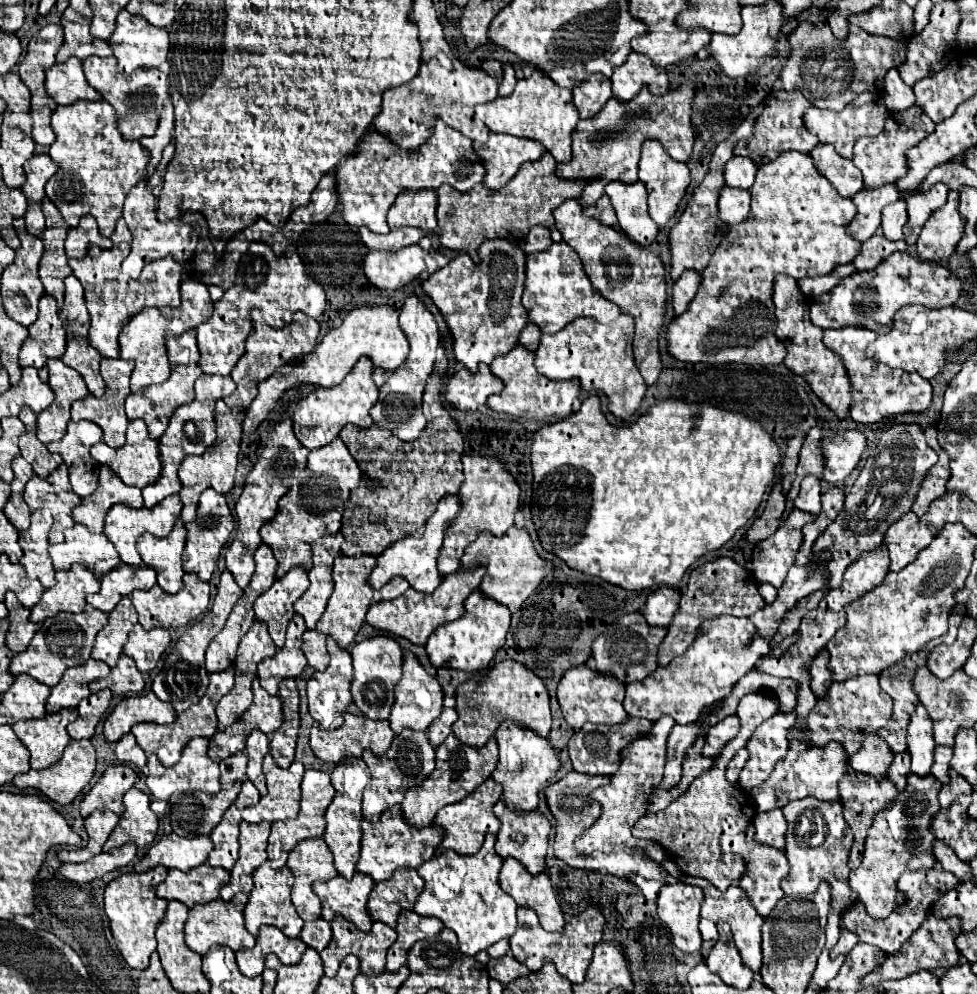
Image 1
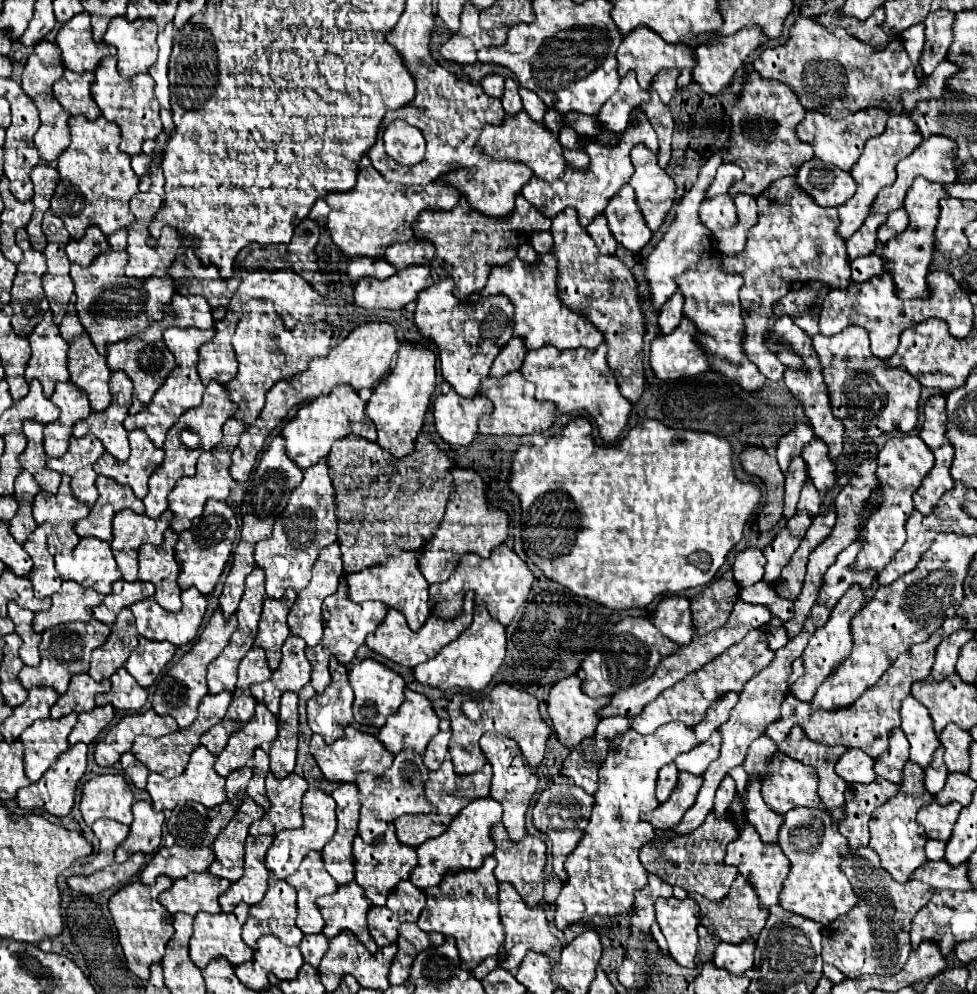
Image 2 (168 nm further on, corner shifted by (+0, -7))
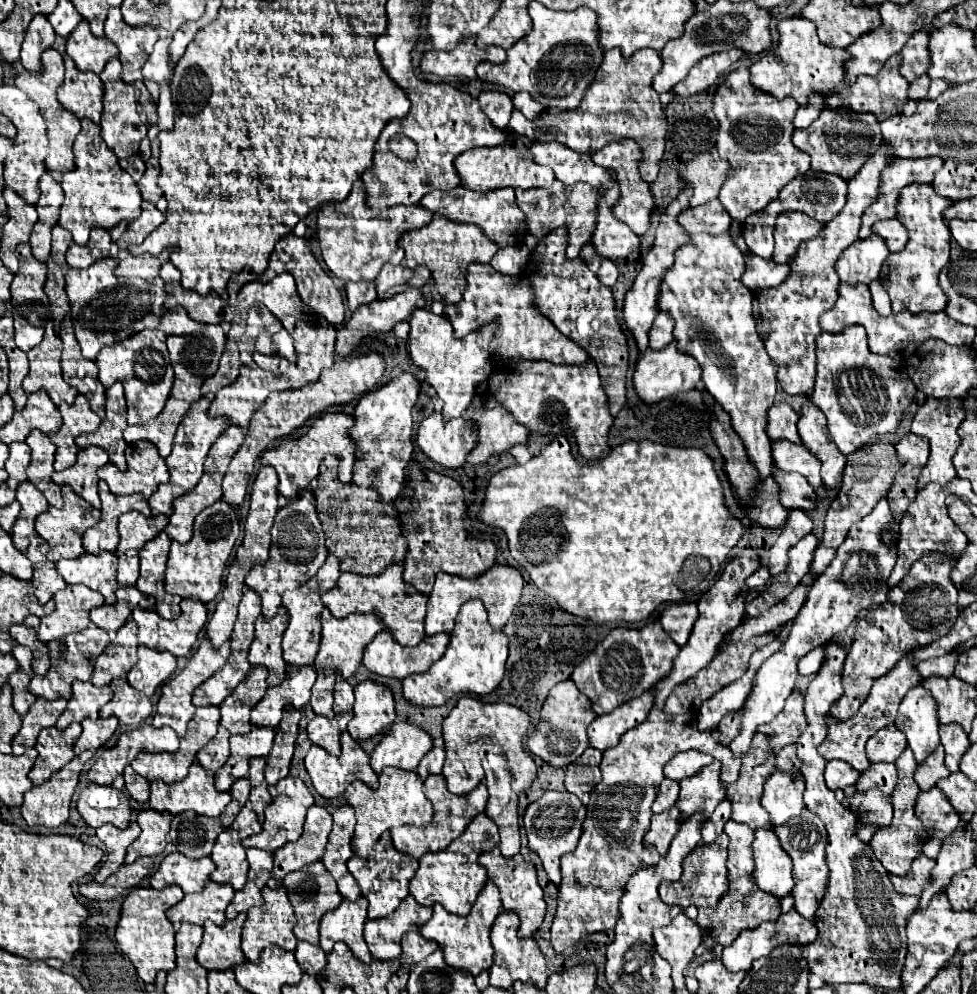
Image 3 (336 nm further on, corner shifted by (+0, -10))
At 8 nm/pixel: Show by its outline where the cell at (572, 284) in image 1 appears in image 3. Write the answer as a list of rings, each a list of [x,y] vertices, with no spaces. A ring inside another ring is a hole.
[[[470,265],[466,279],[468,279],[468,287],[462,295],[462,301],[444,307],[444,315],[450,319],[450,323],[454,327],[454,337],[462,339],[470,331],[476,331],[478,327],[486,325],[488,321],[500,317],[500,327],[496,331],[496,339],[490,343],[490,355],[492,357],[498,357],[502,361],[512,361],[512,363],[522,361],[522,359],[546,359],[546,361],[552,361],[552,363],[574,363],[574,365],[582,365],[590,359],[590,355],[586,355],[586,351],[582,351],[582,347],[572,343],[572,339],[566,339],[566,335],[562,335],[554,325],[550,325],[550,319],[546,319],[532,305],[534,287],[530,287],[530,279],[526,279],[526,275],[512,277],[512,275],[498,273],[498,271],[488,273],[488,265]]]

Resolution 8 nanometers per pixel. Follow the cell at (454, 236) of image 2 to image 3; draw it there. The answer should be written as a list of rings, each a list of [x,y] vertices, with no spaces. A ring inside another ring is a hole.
[[[436,215],[422,229],[406,231],[400,237],[398,245],[406,251],[404,265],[418,267],[424,263],[430,267],[436,287],[446,303],[458,303],[458,299],[462,299],[462,287],[466,285],[466,267],[470,263],[490,263],[500,249],[498,243],[490,243],[490,239],[482,235],[480,227],[470,223],[454,223],[450,219],[442,219],[440,215]]]

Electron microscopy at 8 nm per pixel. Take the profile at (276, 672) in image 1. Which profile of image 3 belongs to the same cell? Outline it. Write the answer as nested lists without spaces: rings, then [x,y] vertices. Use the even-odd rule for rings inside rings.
[[[286,665],[286,679],[278,687],[268,687],[264,699],[254,705],[252,725],[278,727],[282,719],[282,709],[286,705],[294,705],[296,709],[304,707],[310,701],[310,689],[316,681],[316,671],[312,665],[306,667],[290,667]]]

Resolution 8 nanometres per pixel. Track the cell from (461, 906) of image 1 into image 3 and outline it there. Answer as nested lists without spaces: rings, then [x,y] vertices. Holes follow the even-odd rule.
[[[486,881],[486,887],[482,887],[478,899],[474,901],[472,911],[466,917],[448,913],[444,907],[438,907],[438,903],[432,909],[434,909],[434,915],[432,915],[432,919],[428,923],[422,925],[420,933],[426,939],[436,941],[444,949],[446,963],[452,965],[452,967],[456,967],[456,969],[468,971],[474,977],[480,971],[490,969],[492,967],[492,957],[494,957],[494,947],[490,943],[490,929],[492,929],[492,923],[494,923],[496,915],[502,911],[500,895],[498,895],[498,889],[494,887],[494,883]]]

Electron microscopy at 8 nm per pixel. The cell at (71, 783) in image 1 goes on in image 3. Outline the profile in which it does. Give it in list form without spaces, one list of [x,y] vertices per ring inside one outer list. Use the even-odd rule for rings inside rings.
[[[74,757],[66,767],[56,771],[50,781],[32,787],[24,795],[24,803],[20,805],[20,811],[30,827],[32,825],[60,827],[66,823],[70,799],[78,785],[78,775],[82,767],[84,767],[84,759]]]

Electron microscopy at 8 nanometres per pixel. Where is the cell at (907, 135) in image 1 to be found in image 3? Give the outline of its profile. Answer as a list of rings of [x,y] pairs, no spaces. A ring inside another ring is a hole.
[[[884,141],[874,155],[868,157],[862,171],[854,175],[854,179],[848,179],[848,201],[846,207],[830,221],[826,223],[824,231],[810,241],[804,241],[794,257],[794,263],[790,263],[792,275],[782,285],[774,289],[762,289],[754,293],[754,317],[758,335],[764,341],[766,353],[778,367],[778,381],[786,393],[800,393],[810,395],[814,391],[816,381],[816,355],[814,355],[814,343],[816,337],[822,333],[818,317],[834,307],[838,299],[838,275],[834,269],[834,263],[838,261],[840,253],[858,239],[860,231],[860,219],[862,211],[878,199],[878,187],[882,185],[882,171],[892,163],[894,151]]]

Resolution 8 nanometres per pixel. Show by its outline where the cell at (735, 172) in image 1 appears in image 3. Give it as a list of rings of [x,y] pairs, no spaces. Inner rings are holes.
[[[702,153],[688,161],[682,169],[682,177],[686,183],[694,187],[694,195],[690,199],[692,207],[698,207],[714,197],[718,197],[718,191],[730,171],[730,163],[724,159],[714,159],[710,153]]]

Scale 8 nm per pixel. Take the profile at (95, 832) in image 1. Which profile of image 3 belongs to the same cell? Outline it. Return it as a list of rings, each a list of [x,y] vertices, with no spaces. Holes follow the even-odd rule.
[[[132,821],[126,829],[118,829],[114,825],[102,825],[96,829],[96,837],[106,845],[106,861],[94,875],[94,881],[102,883],[108,875],[116,873],[116,869],[124,863],[126,847],[140,835],[140,827],[136,821]]]

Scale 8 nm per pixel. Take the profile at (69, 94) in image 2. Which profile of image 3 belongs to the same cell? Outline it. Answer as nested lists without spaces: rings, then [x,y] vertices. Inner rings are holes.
[[[64,57],[66,79],[58,87],[58,101],[78,119],[100,123],[102,115],[102,81],[96,73],[82,73],[70,57]]]

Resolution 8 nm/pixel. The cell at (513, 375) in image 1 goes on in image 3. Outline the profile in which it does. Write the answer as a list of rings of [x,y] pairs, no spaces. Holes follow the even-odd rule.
[[[476,395],[466,411],[466,417],[478,423],[478,443],[470,451],[466,463],[484,463],[492,453],[502,453],[514,445],[526,445],[530,431],[522,423],[514,423],[514,415],[502,405],[486,407],[486,399]]]

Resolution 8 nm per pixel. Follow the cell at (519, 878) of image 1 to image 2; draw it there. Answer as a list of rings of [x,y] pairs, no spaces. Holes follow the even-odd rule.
[[[500,884],[500,922],[504,924],[504,944],[496,956],[498,966],[512,972],[520,966],[520,962],[524,960],[528,950],[534,952],[542,952],[546,956],[550,956],[552,960],[560,960],[560,942],[558,938],[554,938],[552,930],[550,930],[550,922],[546,920],[544,908],[528,908],[522,898],[518,896],[518,892],[514,892],[514,888],[510,888],[508,884]]]

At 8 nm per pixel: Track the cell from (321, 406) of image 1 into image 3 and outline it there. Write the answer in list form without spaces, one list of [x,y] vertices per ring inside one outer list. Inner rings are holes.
[[[324,413],[318,419],[314,419],[312,427],[308,429],[306,435],[296,437],[296,439],[282,439],[278,447],[268,449],[262,453],[260,463],[262,465],[272,465],[278,473],[278,491],[280,495],[284,495],[288,501],[292,501],[296,497],[296,493],[302,487],[308,487],[310,481],[318,475],[318,467],[324,459],[326,453],[334,453],[340,457],[340,479],[344,483],[352,481],[352,473],[354,473],[354,463],[358,461],[356,457],[356,447],[354,447],[354,439],[350,439],[350,435],[346,435],[346,431],[350,431],[350,427],[354,425],[354,415],[348,413]]]

